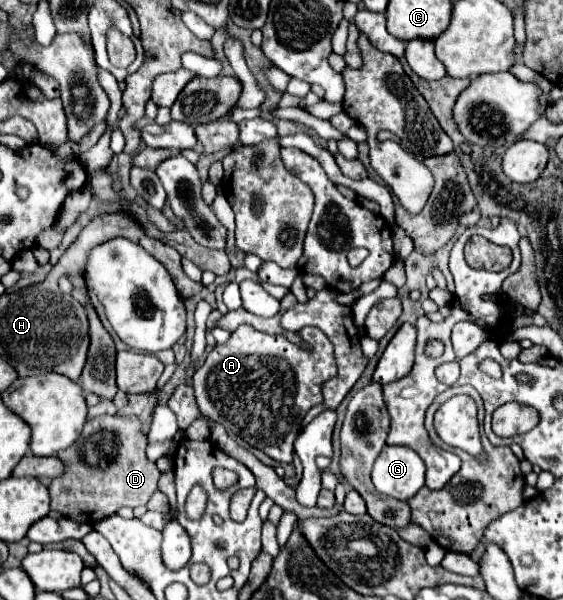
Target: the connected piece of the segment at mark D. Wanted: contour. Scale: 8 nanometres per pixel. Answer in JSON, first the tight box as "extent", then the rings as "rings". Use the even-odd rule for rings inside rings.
{"extent":[51,415,159,523],"rings":[[[101,415],[89,419],[79,439],[57,457],[65,465],[65,473],[51,481],[51,509],[81,523],[97,523],[115,515],[121,507],[145,505],[157,491],[159,469],[145,457],[147,437],[141,431],[141,421],[135,417]]]}

